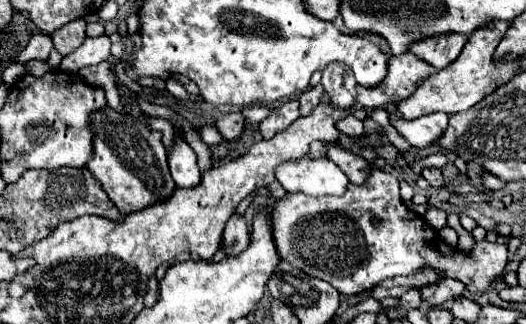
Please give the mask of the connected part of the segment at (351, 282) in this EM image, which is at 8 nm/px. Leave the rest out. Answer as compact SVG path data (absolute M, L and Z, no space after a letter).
M371 163L371 173L363 185L347 185L341 197L307 197L307 195L285 195L273 205L273 231L277 249L283 261L297 265L311 277L329 281L339 293L351 297L373 289L379 281L397 275L415 275L425 269L433 269L439 277L451 277L465 283L471 293L483 293L497 277L503 277L507 265L507 245L489 241L477 241L469 253L447 245L439 233L417 213L409 211L399 197L399 181L391 173L381 171Z

